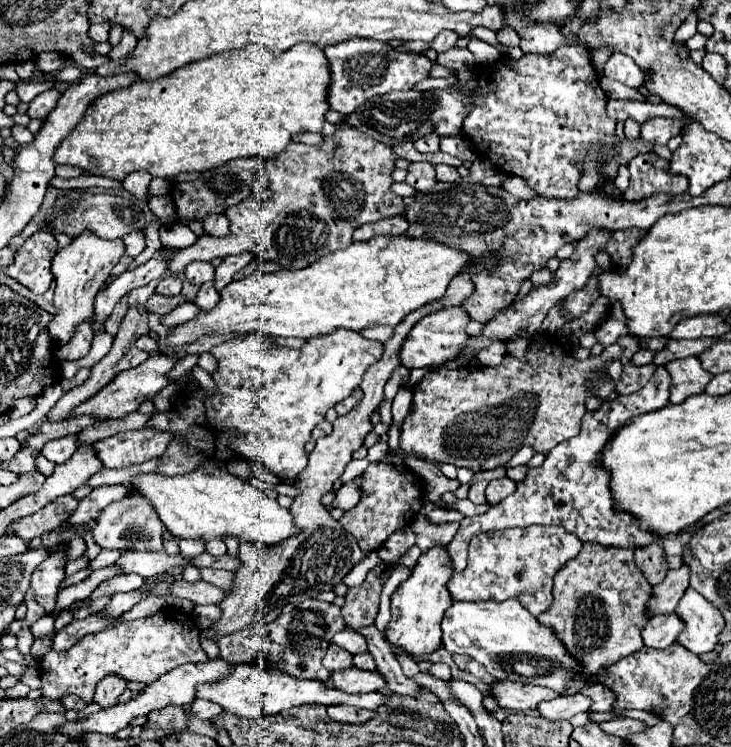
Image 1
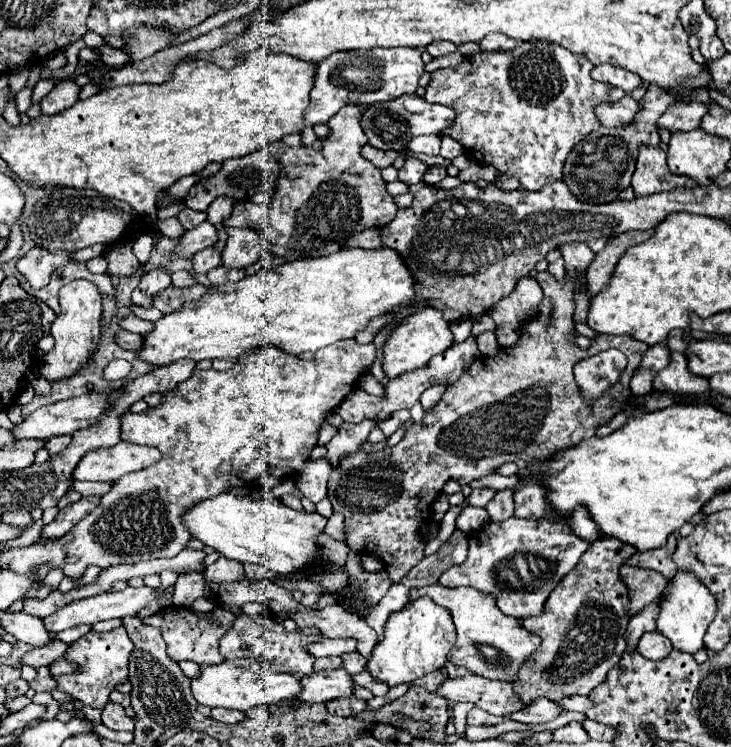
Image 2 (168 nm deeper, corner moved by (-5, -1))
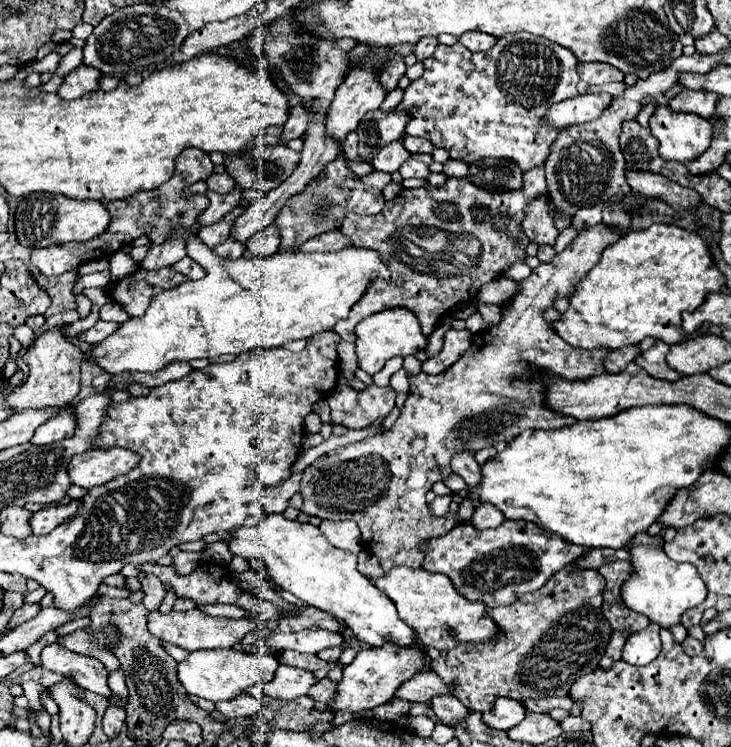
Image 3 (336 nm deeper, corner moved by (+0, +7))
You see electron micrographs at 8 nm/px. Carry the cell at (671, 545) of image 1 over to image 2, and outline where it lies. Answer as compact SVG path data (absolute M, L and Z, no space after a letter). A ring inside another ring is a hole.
M670 536L666 540L666 546L658 548L658 550L652 550L652 552L642 552L642 554L636 552L632 558L628 558L626 564L636 566L636 568L650 568L650 570L660 572L666 578L672 578L676 574L676 564L670 558L674 548L676 548L676 538Z

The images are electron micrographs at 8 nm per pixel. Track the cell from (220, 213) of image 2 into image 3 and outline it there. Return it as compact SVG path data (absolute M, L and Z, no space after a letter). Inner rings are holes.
M223 172L223 174L211 174L205 182L207 182L209 190L219 192L219 194L225 194L225 192L235 190L235 180L227 172Z

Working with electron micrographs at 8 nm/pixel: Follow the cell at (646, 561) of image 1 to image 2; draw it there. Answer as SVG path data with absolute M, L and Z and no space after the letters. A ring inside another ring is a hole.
M622 566L620 568L622 582L628 586L628 616L636 616L644 606L654 602L660 592L666 586L666 578L654 570L644 570L644 568L632 568L632 566Z

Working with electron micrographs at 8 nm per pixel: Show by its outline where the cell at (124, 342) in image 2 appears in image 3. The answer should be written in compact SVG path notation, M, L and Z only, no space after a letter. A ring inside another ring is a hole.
M99 320L93 328L89 328L83 336L79 336L81 340L89 342L89 344L99 344L103 342L111 332L117 332L119 324L117 322L105 322L105 320Z

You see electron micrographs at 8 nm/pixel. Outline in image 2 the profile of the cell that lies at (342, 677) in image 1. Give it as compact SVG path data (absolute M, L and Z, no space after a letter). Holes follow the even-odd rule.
M342 668L310 672L300 680L300 694L296 696L302 702L328 702L340 696L352 696L352 678Z

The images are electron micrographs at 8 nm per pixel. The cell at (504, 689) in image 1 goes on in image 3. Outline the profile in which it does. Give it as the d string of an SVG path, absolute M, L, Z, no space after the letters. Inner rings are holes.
M417 672L413 678L401 684L395 696L407 702L429 702L435 696L443 696L443 692L451 696L453 690L455 690L455 684L443 684L437 672Z

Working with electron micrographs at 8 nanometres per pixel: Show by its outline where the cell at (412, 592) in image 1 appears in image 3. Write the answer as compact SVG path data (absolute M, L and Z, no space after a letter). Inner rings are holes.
M387 640L387 644L383 644L383 648L365 648L361 650L355 660L343 668L343 678L341 682L337 682L337 698L335 702L331 702L327 708L331 710L351 710L351 712L361 712L367 708L375 708L379 704L389 702L397 688L409 680L413 674L417 674L419 670L425 668L425 664L429 662L427 656L423 656L419 652L419 648L395 648L391 644L391 640Z

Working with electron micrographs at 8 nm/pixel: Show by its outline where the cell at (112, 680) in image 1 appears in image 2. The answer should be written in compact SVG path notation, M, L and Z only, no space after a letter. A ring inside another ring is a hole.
M108 702L102 712L102 722L110 730L134 730L134 720L130 716L126 716L126 712L120 704Z

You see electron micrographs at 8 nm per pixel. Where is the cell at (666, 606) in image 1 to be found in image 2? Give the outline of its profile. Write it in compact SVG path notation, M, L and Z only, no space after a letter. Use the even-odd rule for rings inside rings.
M652 602L652 604L650 604L648 608L644 608L638 616L630 618L628 628L626 628L626 634L624 634L624 638L626 638L626 642L628 642L626 652L632 652L632 650L636 648L636 644L638 644L638 640L640 640L640 636L642 636L644 632L656 630L656 624L654 624L654 620L656 620L656 608L658 608L658 602Z

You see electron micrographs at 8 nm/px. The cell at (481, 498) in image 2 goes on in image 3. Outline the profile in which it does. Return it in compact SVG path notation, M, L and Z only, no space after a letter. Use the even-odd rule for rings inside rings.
M461 452L461 454L453 456L451 468L453 468L455 474L465 478L467 488L477 488L477 484L481 484L481 480L483 480L481 466L475 462L473 454L469 454L469 452Z

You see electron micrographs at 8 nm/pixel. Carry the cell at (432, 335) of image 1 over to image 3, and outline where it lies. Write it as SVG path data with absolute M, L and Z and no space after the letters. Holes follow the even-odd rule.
M389 308L383 310L379 314L371 314L369 318L361 320L355 328L357 334L357 358L359 358L359 368L365 370L367 374L375 374L379 372L385 362L393 356L409 356L409 354L417 354L419 350L423 350L427 346L427 338L423 336L419 318L407 310L407 308Z

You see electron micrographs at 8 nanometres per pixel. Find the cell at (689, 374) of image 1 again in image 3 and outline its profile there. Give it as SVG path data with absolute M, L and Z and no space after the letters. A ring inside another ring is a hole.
M655 342L653 348L649 348L647 352L643 352L643 356L637 356L635 362L637 362L637 366L641 366L641 368L643 368L645 372L649 372L651 376L661 378L661 380L671 380L671 382L675 382L675 380L679 380L683 374L679 374L679 372L675 372L673 368L669 368L669 364L667 364L667 360L665 360L667 352L669 352L669 346L667 346L667 344Z

